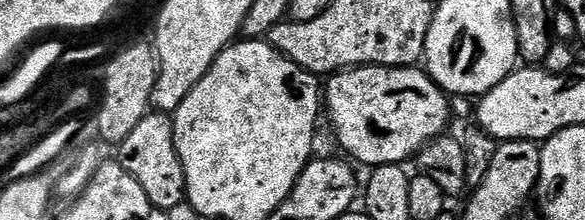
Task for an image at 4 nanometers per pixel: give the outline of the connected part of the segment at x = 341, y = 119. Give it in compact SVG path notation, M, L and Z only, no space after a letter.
M417 66L335 71L324 83L324 107L330 110L334 135L345 154L367 163L370 169L385 163L405 164L409 155L417 156L426 144L443 134L446 122L452 119L447 92Z

